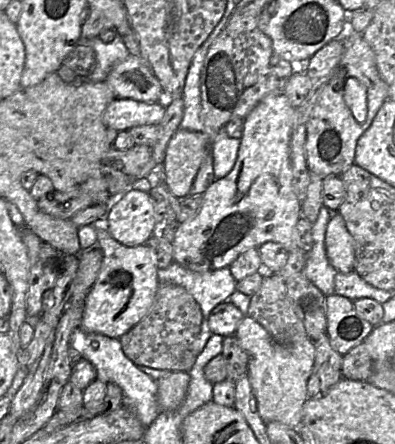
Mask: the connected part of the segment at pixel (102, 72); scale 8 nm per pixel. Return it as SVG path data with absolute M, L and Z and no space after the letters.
M117 32L110 43L104 43L99 37L95 37L90 40L80 41L80 44L91 46L95 53L96 66L92 74L87 78L91 82L105 81L113 67L130 55Z

